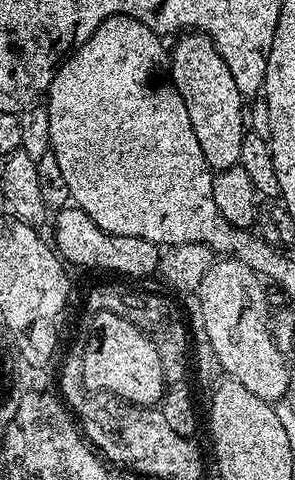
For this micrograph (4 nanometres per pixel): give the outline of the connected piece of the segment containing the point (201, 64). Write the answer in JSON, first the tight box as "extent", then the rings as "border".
{"extent":[169,31,245,172],"border":[[[185,31],[176,38],[169,53],[169,79],[179,91],[183,103],[187,103],[187,115],[190,116],[191,127],[194,128],[195,139],[202,148],[203,157],[210,170],[219,172],[240,164],[243,151],[243,127],[245,128],[245,113],[242,109],[243,98],[239,87],[235,87],[235,79],[231,79],[231,71],[227,71],[227,63],[213,46],[213,40],[206,33]]]}

